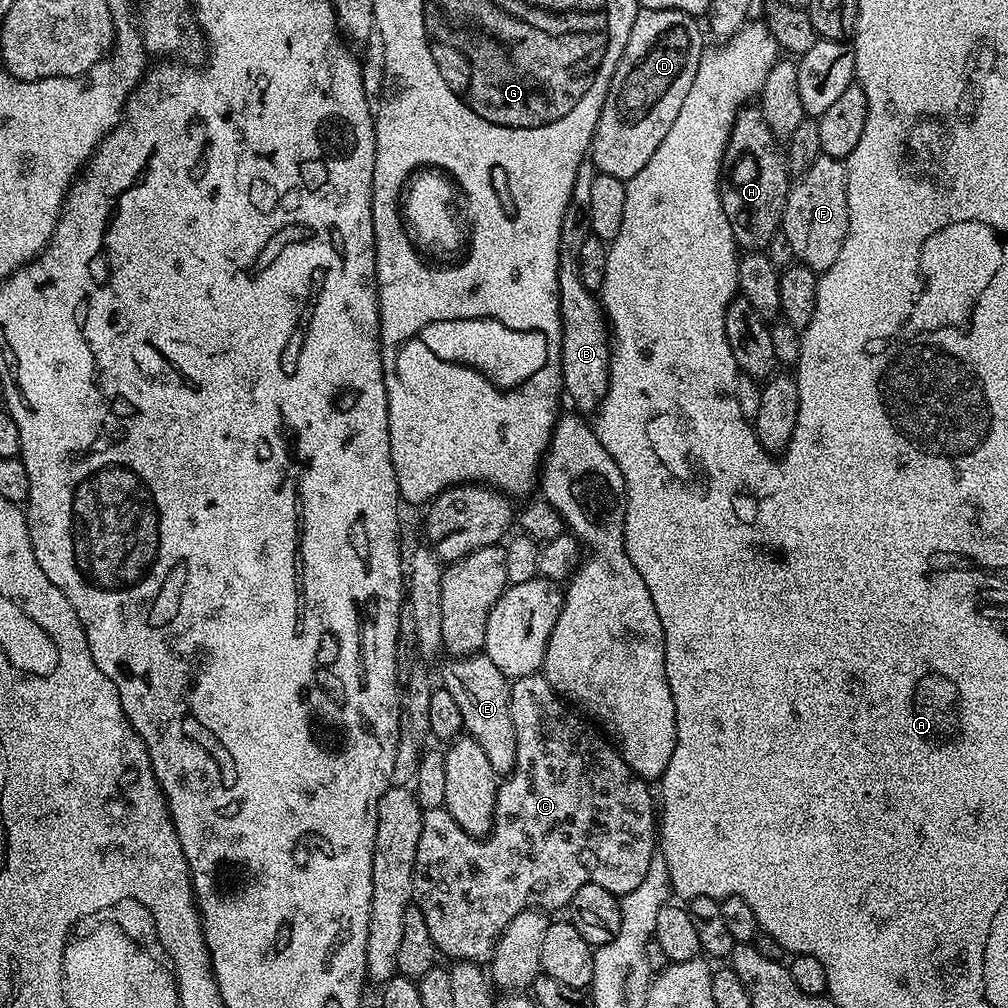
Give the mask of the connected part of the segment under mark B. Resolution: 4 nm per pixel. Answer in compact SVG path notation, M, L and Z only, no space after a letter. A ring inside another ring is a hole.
M586 158L578 166L570 202L562 218L562 234L558 242L558 302L560 303L560 321L562 322L562 378L563 391L572 399L577 413L595 413L608 392L610 362L612 361L612 338L608 318L597 297L582 282L578 274L578 258L582 254L582 245L590 235L590 185L596 177L596 163Z

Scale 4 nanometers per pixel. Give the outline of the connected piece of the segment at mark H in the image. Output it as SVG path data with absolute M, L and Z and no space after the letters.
M745 106L736 116L732 138L724 153L724 168L726 171L720 182L720 201L730 222L732 237L741 249L767 249L784 222L790 173L785 149L770 126L766 126L766 118L759 106Z

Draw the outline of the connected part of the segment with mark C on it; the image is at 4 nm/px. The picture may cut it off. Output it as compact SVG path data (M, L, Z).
M543 674L515 677L511 681L511 686L510 718L516 727L516 764L512 768L511 775L501 779L496 789L496 813L492 819L492 831L488 833L486 838L466 834L466 830L462 830L462 826L458 826L458 822L454 822L454 818L445 807L427 809L422 818L422 838L418 838L418 854L414 858L412 898L415 907L422 910L422 918L426 918L426 926L430 930L430 938L434 938L437 953L441 957L449 956L449 961L452 962L457 960L487 961L496 948L502 930L506 930L510 918L523 912L529 905L540 906L543 900L545 909L567 909L572 903L574 894L578 894L578 890L583 884L597 884L621 898L641 885L646 870L650 867L651 856L658 849L658 816L654 811L654 792L653 789L652 792L648 789L651 787L645 780L632 773L630 766L626 766L626 762L620 757L619 752L603 735L600 735L601 737L595 736L579 720L581 717L553 690Z

